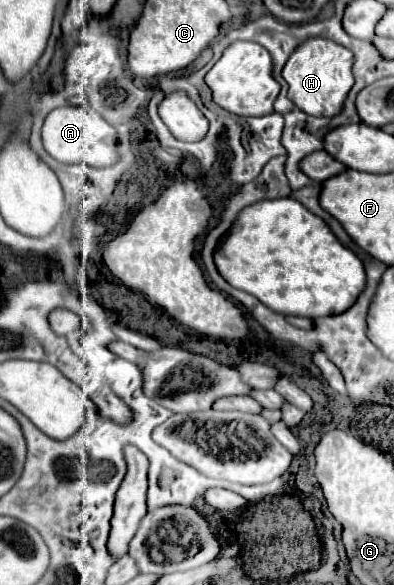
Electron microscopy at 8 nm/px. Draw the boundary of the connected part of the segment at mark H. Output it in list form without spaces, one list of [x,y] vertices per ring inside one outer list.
[[[313,36],[295,48],[295,52],[287,58],[283,66],[281,76],[289,84],[289,100],[297,108],[311,116],[333,116],[341,112],[347,92],[353,86],[351,66],[353,54],[345,46],[329,38]]]

